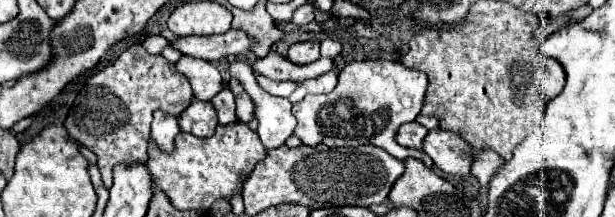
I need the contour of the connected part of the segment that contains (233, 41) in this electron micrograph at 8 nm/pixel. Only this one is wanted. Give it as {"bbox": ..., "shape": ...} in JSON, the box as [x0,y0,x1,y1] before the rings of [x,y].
{"bbox":[170,29,254,61],"shape":[[[230,29],[224,35],[212,37],[180,37],[170,45],[184,55],[192,55],[206,61],[218,61],[226,59],[228,55],[246,55],[252,51],[254,43],[250,35],[244,35],[244,31]]]}

